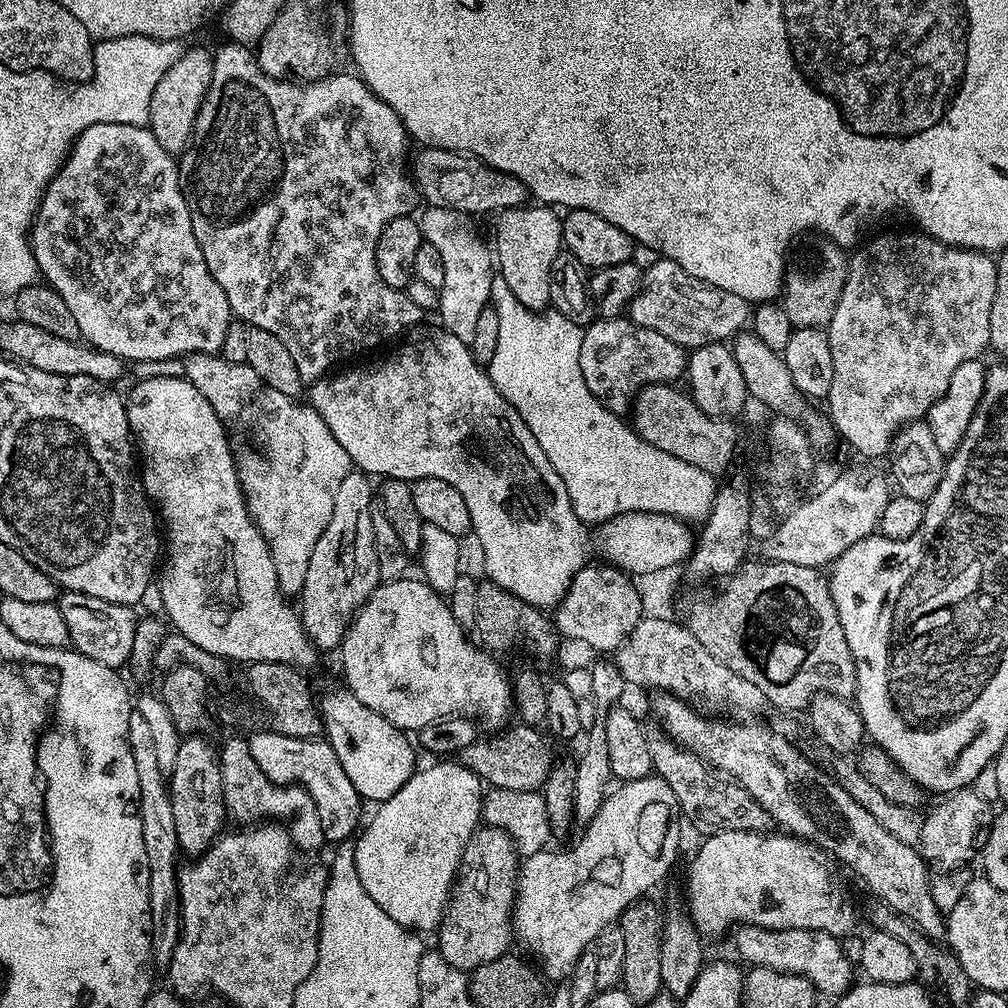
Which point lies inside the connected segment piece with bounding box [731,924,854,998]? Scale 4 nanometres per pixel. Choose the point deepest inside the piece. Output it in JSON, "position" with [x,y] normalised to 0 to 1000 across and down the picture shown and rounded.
{"position":[813,949]}

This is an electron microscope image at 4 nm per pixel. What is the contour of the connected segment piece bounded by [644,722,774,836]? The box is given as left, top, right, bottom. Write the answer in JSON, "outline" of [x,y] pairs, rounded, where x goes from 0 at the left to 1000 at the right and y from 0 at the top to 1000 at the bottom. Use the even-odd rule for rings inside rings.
{"outline":[[[646,717],[639,718],[639,727],[641,744],[645,744],[648,767],[656,770],[661,780],[669,784],[672,803],[677,807],[678,813],[680,810],[694,827],[707,829],[720,823],[761,826],[765,822],[762,820],[767,820],[768,814],[762,805],[735,778],[731,778],[718,767],[711,766],[692,753],[688,746],[682,746],[680,742],[670,738],[654,717]]]}

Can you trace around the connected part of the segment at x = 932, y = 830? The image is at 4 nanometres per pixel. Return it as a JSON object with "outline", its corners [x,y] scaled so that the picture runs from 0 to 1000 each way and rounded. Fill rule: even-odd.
{"outline":[[[967,781],[951,782],[949,786],[941,786],[925,802],[922,810],[916,811],[913,818],[913,836],[911,844],[922,858],[928,859],[933,863],[948,863],[963,851],[964,848],[971,846],[974,841],[974,826],[978,821],[978,814],[981,813],[980,798],[968,787]]]}

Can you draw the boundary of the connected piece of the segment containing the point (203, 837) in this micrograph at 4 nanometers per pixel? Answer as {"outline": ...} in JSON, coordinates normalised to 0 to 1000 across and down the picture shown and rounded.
{"outline":[[[187,728],[177,740],[177,752],[173,764],[166,771],[169,788],[169,804],[173,804],[173,823],[177,823],[177,839],[187,851],[199,849],[223,820],[222,785],[220,764],[215,743],[198,728]]]}

